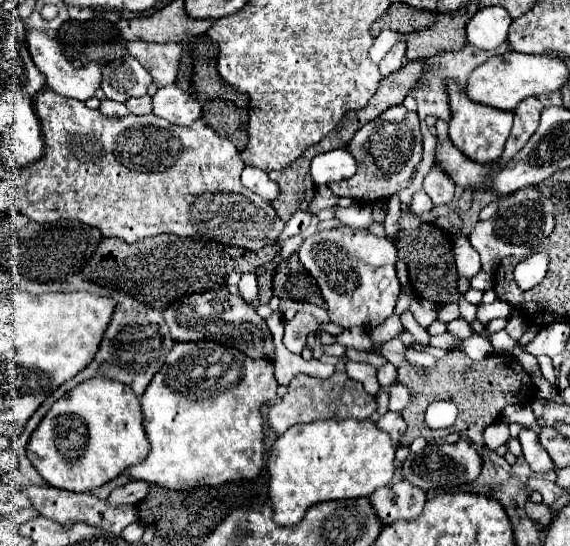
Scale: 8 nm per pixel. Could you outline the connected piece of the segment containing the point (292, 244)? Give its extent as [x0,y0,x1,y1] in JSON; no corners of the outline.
[281,235,303,259]

